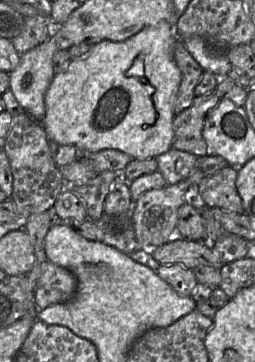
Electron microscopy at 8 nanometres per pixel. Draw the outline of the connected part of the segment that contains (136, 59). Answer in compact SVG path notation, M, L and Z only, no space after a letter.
M161 21L155 26L148 26L140 30L130 38L121 41L102 41L91 47L85 55L85 59L71 59L66 68L56 73L45 94L45 116L41 124L48 136L49 141L58 145L73 145L82 153L95 153L104 149L115 149L129 155L134 160L147 160L156 158L172 148L174 139L173 119L174 102L180 86L182 74L173 55L174 44L179 39L175 33L174 22Z

